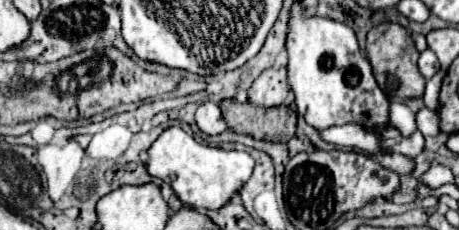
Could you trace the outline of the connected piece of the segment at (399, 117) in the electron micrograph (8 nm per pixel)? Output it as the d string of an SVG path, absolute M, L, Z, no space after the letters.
M392 103L390 107L390 121L394 129L400 131L402 137L410 137L418 127L416 127L416 113L410 111L406 105Z

